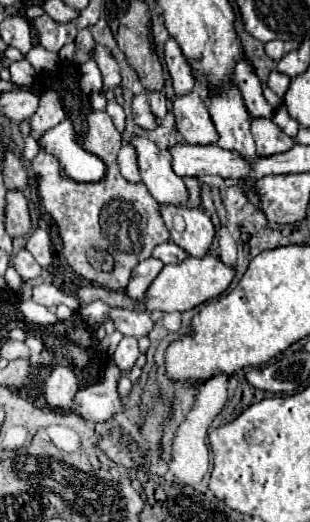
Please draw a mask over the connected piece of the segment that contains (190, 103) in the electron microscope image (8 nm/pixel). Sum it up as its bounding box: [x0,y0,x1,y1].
[172,92,218,146]

